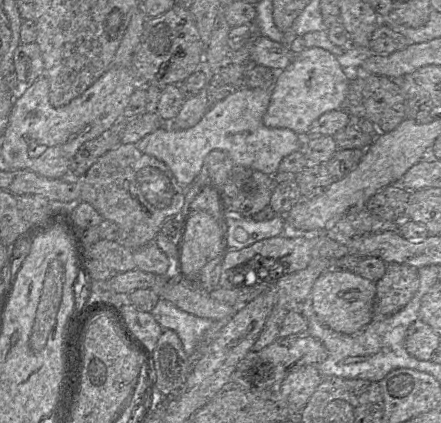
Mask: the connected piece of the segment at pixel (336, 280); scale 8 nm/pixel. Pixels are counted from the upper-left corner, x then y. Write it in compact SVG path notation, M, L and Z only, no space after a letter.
M325 271L311 291L313 309L318 319L336 332L356 334L374 320L373 304L376 284L355 272Z

